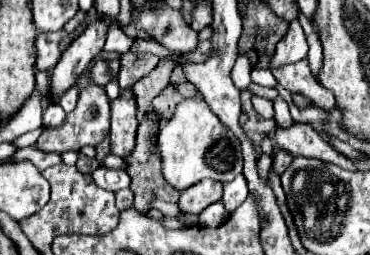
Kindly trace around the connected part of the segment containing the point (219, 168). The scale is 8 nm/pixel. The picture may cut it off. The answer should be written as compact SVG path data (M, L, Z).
M198 92L192 98L186 98L180 104L176 104L176 110L168 124L160 128L158 154L162 158L164 178L176 190L184 190L204 178L230 182L232 178L242 174L244 166L238 136L220 122L220 118L210 110L206 100Z

